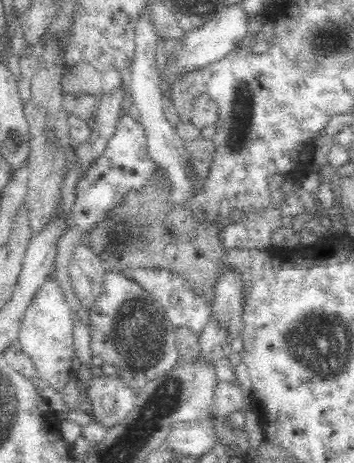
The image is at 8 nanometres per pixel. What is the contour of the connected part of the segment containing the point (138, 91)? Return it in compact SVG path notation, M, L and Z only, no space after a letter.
M141 18L136 32L136 54L130 62L131 66L131 84L129 86L128 96L139 110L140 122L145 127L147 135L147 150L150 158L155 161L156 166L164 168L171 181L175 182L175 198L184 198L188 190L193 191L191 187L190 174L186 169L186 164L193 159L187 152L182 135L175 130L170 122L164 117L164 106L162 104L162 90L158 87L158 67L155 57L155 46L157 37L154 35L151 23L147 18Z

